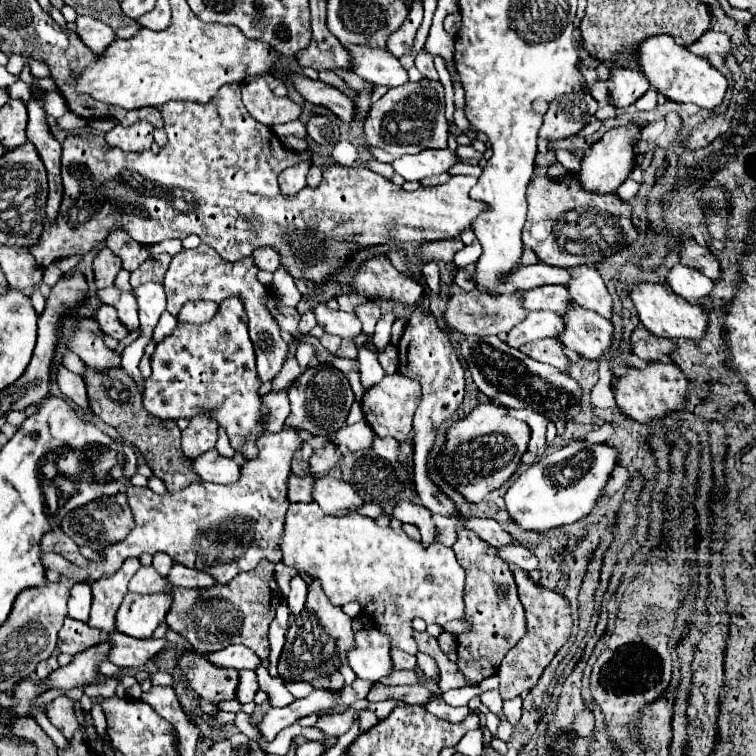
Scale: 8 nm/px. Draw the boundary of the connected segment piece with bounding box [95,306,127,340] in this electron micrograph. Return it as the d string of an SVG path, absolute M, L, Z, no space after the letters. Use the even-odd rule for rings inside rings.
M101 306L99 312L97 312L97 322L101 326L101 330L109 336L113 336L115 340L123 340L127 336L127 330L121 326L119 318L117 318L117 312L113 306Z

